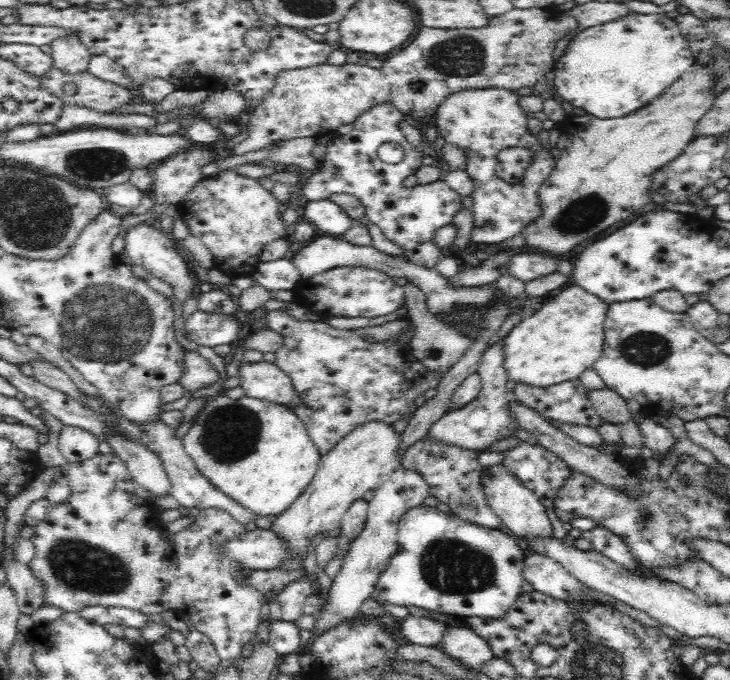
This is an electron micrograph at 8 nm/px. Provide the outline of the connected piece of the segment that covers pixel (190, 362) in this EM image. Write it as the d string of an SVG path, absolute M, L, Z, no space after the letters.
M184 349L184 374L178 382L184 387L184 392L202 387L214 391L221 382L218 371L202 355Z

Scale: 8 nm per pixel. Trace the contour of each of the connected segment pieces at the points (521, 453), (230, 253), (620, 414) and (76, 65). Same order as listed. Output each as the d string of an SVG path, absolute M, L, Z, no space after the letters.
M534 441L522 442L522 444L518 444L516 448L508 449L505 452L501 464L504 465L526 488L528 488L528 490L531 490L544 505L544 509L546 509L546 514L552 525L553 536L557 539L564 538L567 534L568 526L558 519L558 516L554 513L553 506L556 494L558 494L560 488L564 486L566 478L570 476L571 468L564 460L560 459L559 456L550 452L548 449L541 447Z
M229 169L198 182L173 213L186 222L189 234L198 237L210 250L213 266L233 279L252 273L266 245L289 238L280 217L282 209L279 201L259 184L259 180Z
M608 388L591 390L588 393L588 398L591 400L598 416L605 422L619 425L628 422L632 418L626 400L616 391Z
M60 36L50 44L53 66L68 74L88 71L92 55L78 36Z

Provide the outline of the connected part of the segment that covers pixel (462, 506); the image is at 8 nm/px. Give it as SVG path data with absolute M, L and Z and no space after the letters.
M426 436L404 452L401 466L419 472L428 483L430 494L438 502L448 504L451 514L482 528L503 528L500 517L494 514L484 497L482 479L480 479L484 467L478 462L477 456L476 451L459 450L448 444L436 443Z

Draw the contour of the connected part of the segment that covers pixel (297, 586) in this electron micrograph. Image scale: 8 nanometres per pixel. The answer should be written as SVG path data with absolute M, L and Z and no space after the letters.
M302 577L287 584L276 598L268 602L270 620L295 623L298 618L302 618L304 600L316 594L313 592L314 582L314 579Z

